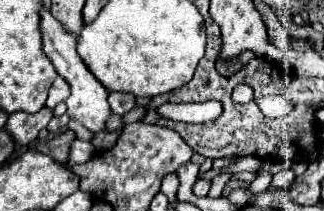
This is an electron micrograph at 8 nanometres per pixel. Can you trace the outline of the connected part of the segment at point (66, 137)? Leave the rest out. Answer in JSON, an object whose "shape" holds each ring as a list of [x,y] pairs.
{"shape":[[[66,129],[66,131],[62,131],[60,135],[54,135],[54,137],[50,137],[48,141],[38,143],[36,149],[42,151],[42,153],[48,153],[48,155],[54,157],[58,163],[66,163],[68,157],[70,157],[70,145],[72,145],[74,139],[76,139],[76,133],[70,131],[70,129]]]}

